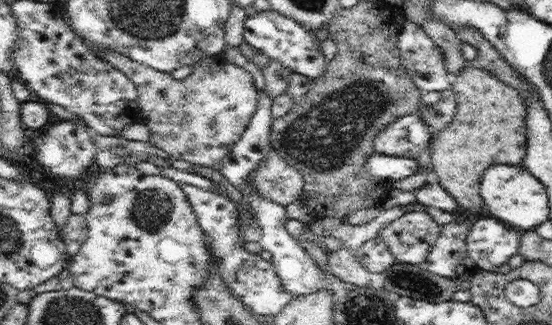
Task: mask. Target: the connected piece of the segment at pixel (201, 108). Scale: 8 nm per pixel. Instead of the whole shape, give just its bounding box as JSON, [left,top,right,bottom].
[91,46,259,171]

